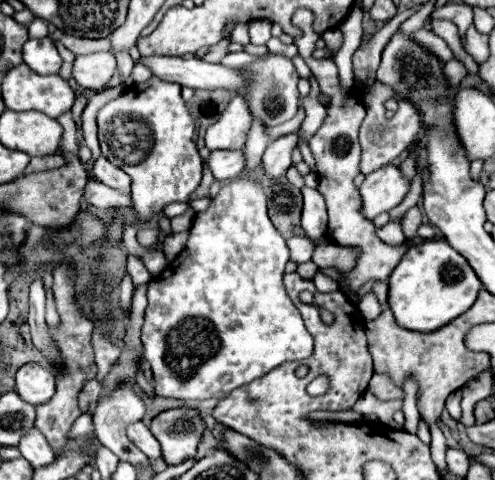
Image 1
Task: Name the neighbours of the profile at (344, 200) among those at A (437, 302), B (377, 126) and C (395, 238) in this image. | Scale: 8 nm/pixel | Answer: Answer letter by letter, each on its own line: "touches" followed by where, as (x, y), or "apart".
A: touches (399, 262)
B: touches (360, 148)
C: touches (387, 243)

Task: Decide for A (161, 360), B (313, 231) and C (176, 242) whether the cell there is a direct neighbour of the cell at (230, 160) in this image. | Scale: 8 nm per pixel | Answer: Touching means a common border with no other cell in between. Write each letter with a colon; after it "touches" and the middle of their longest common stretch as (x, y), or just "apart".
A: touches (243, 168)
B: apart
C: apart

